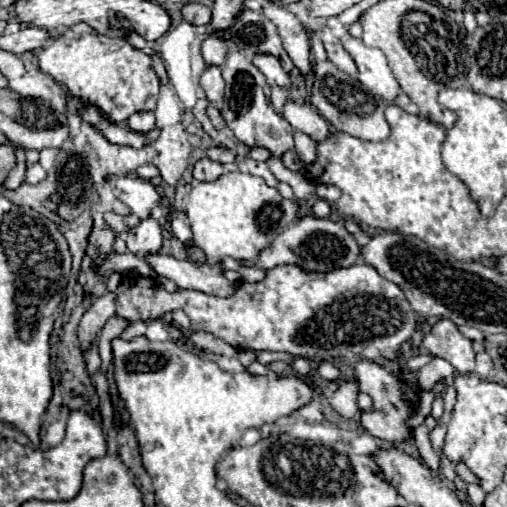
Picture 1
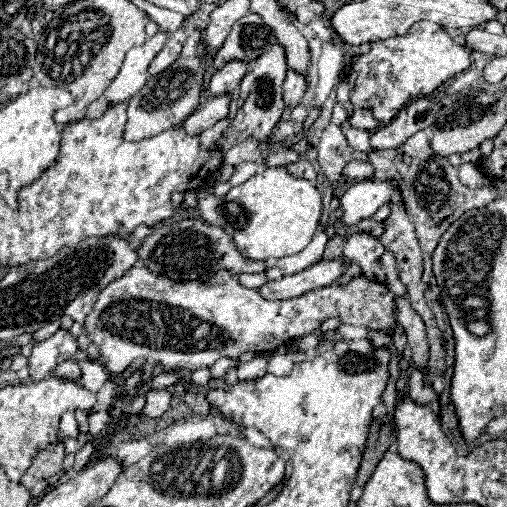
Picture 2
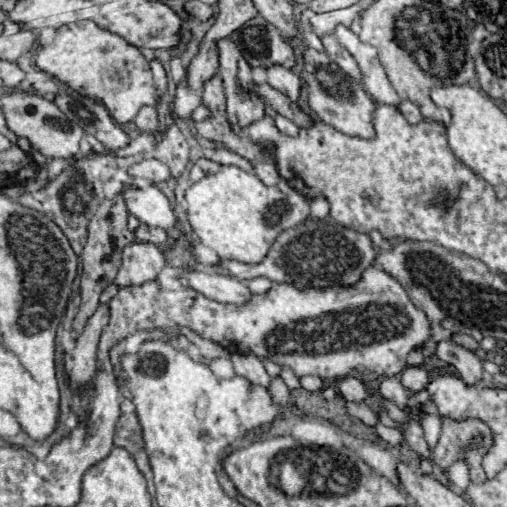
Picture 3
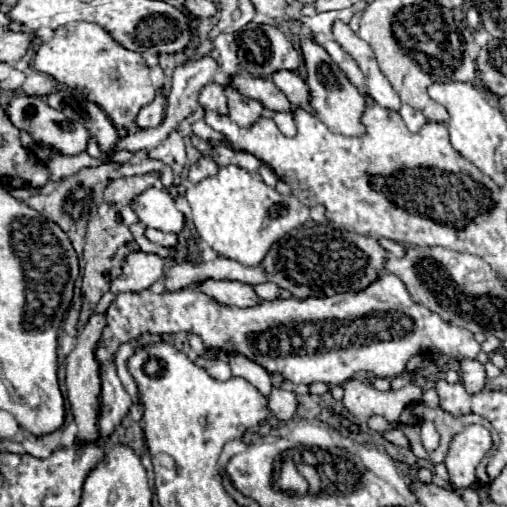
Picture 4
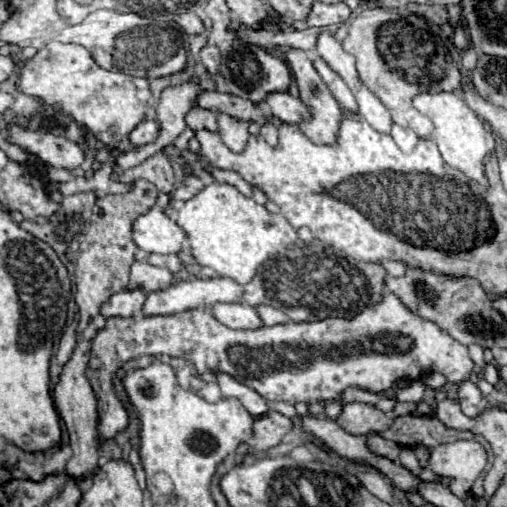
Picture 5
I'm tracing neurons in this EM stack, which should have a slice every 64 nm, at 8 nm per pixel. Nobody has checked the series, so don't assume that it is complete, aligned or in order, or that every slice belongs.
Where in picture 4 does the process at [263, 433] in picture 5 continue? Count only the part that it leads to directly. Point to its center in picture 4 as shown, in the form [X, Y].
[283, 404]

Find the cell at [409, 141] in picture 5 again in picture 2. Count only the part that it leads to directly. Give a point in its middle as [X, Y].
[98, 107]

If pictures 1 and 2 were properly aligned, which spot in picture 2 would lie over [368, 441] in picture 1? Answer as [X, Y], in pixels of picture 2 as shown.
[138, 441]

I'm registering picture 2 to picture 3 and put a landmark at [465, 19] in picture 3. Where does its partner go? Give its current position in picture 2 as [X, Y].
[41, 19]

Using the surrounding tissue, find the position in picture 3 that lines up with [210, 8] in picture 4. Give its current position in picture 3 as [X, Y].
[210, 8]

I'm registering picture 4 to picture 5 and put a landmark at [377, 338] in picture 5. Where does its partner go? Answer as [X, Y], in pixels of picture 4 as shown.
[385, 323]

